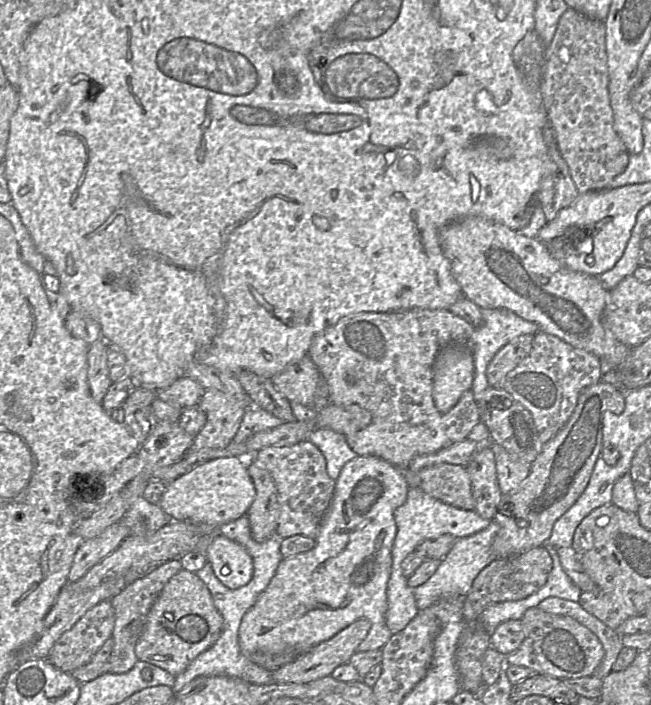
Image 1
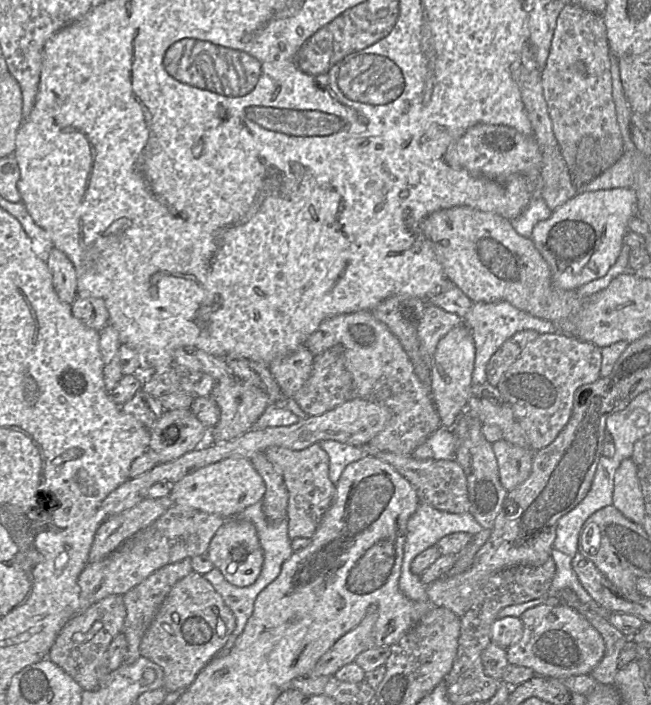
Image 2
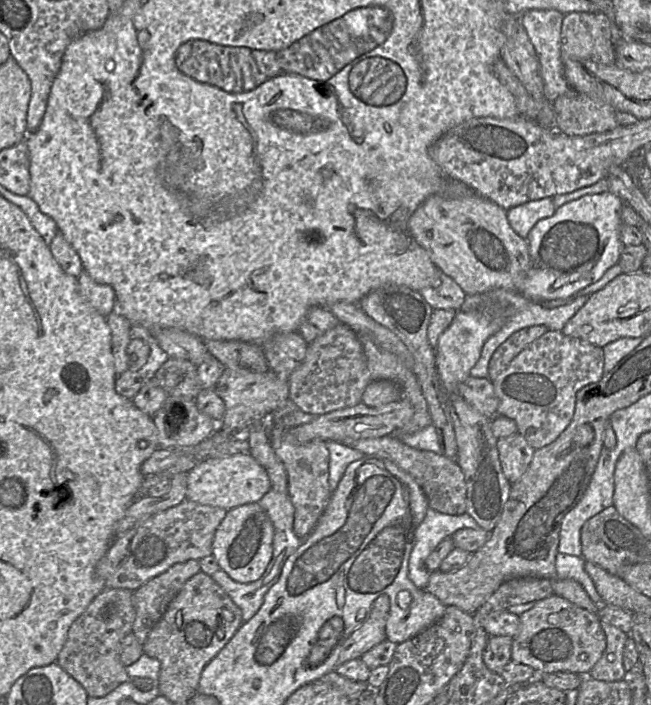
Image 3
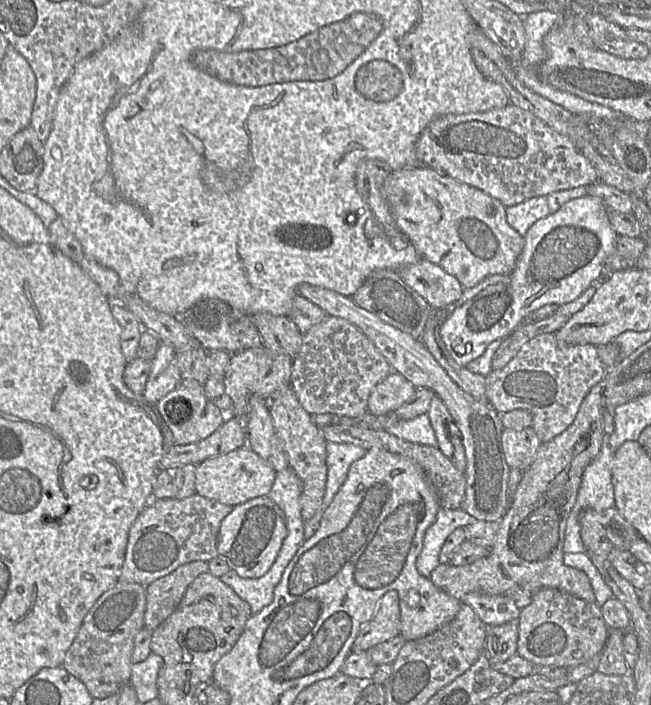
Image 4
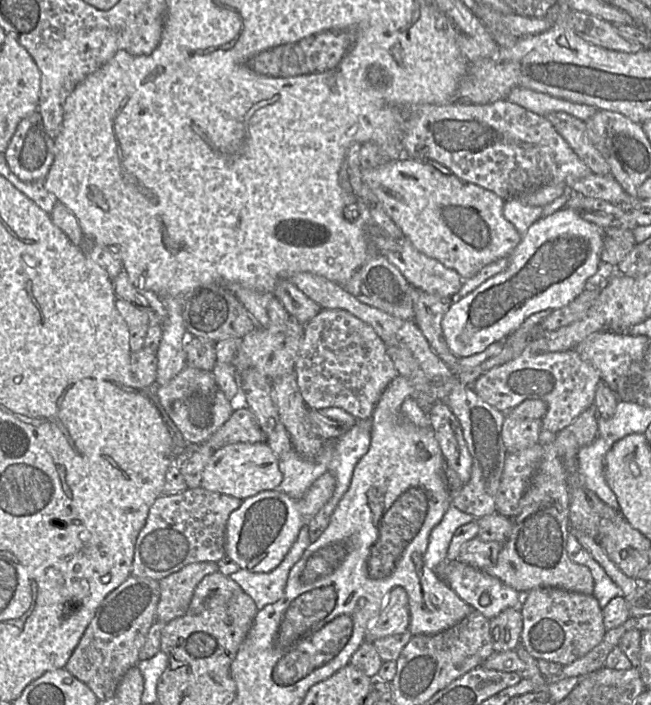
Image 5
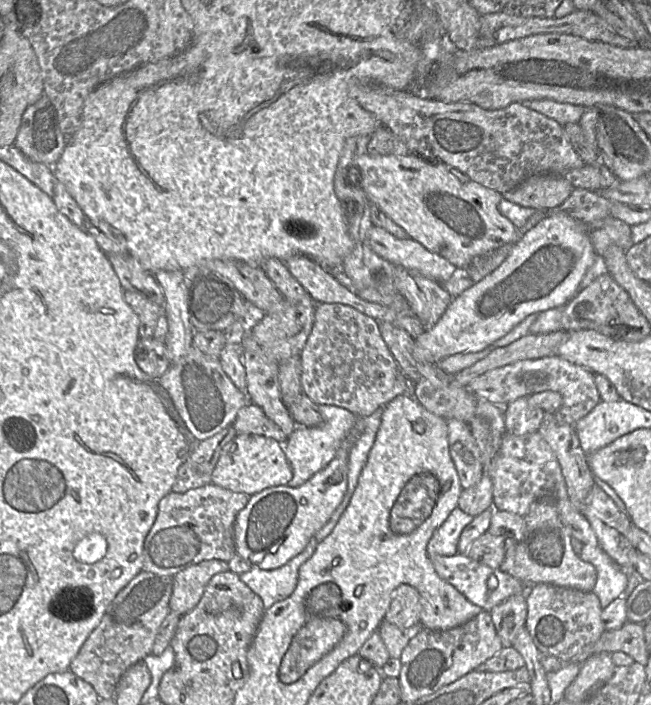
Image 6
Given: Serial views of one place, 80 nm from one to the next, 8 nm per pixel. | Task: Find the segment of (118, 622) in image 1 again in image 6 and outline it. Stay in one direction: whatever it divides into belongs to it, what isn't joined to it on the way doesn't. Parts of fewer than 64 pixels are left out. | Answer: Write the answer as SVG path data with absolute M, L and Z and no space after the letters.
M205 560L192 565L177 574L173 579L170 611L180 616L192 610L201 599L205 586L216 574L229 570L228 563L222 560Z

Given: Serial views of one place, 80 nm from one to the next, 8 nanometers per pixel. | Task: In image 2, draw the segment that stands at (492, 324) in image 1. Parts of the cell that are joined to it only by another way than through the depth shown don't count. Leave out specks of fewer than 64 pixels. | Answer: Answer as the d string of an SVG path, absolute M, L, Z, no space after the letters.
M506 301L493 303L474 302L467 314L462 318L472 334L475 345L475 363L472 373L472 383L481 385L487 382L486 367L491 356L502 344L517 332L534 330L539 334L555 333L558 328L551 321L535 317L519 310Z

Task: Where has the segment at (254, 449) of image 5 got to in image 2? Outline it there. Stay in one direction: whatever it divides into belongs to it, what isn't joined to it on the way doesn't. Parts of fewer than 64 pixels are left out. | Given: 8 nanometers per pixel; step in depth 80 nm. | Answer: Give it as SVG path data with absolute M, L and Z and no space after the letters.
M239 457L220 460L184 476L172 485L169 495L174 505L187 506L229 519L261 501L265 490L265 483L251 460Z

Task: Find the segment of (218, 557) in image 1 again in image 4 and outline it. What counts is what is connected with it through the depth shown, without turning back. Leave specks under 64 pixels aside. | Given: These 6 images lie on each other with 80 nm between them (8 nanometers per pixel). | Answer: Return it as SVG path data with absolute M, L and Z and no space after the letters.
M267 495L250 499L233 507L223 519L217 539L218 557L226 560L231 570L243 578L260 578L271 568L287 535L283 510Z

